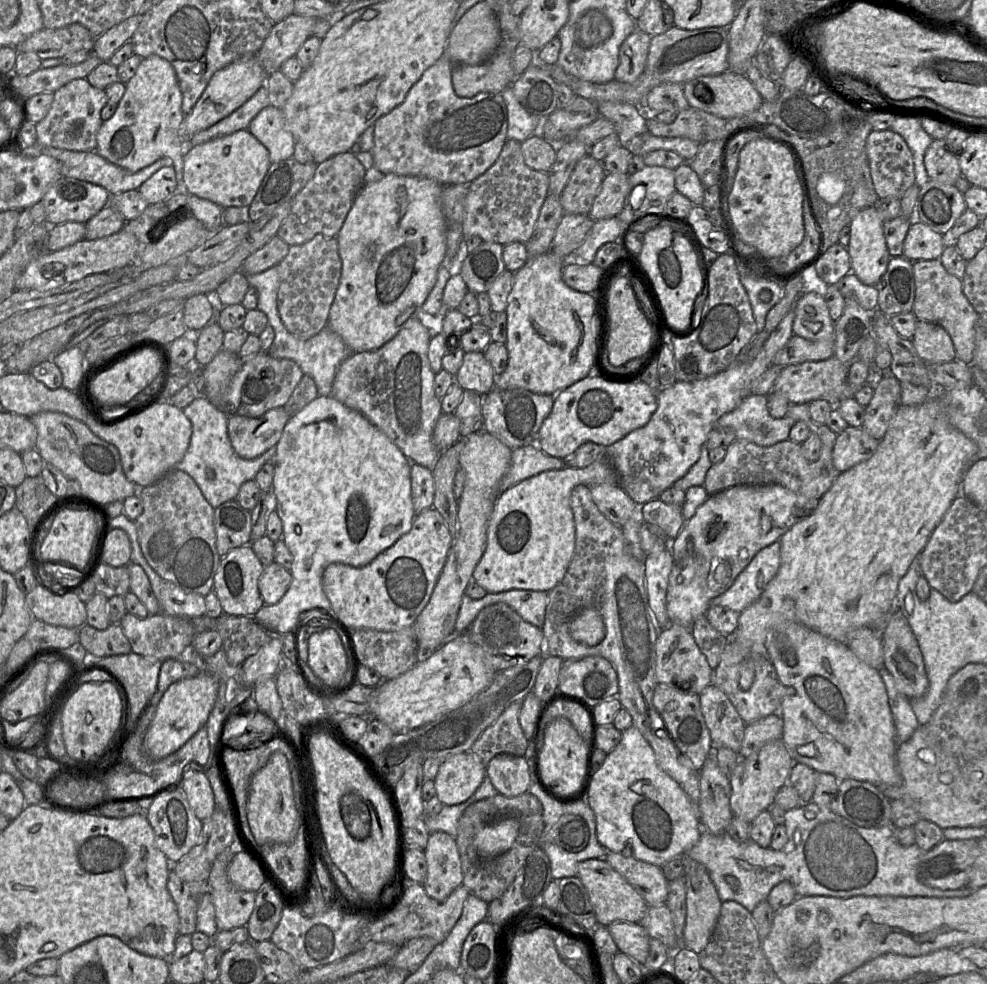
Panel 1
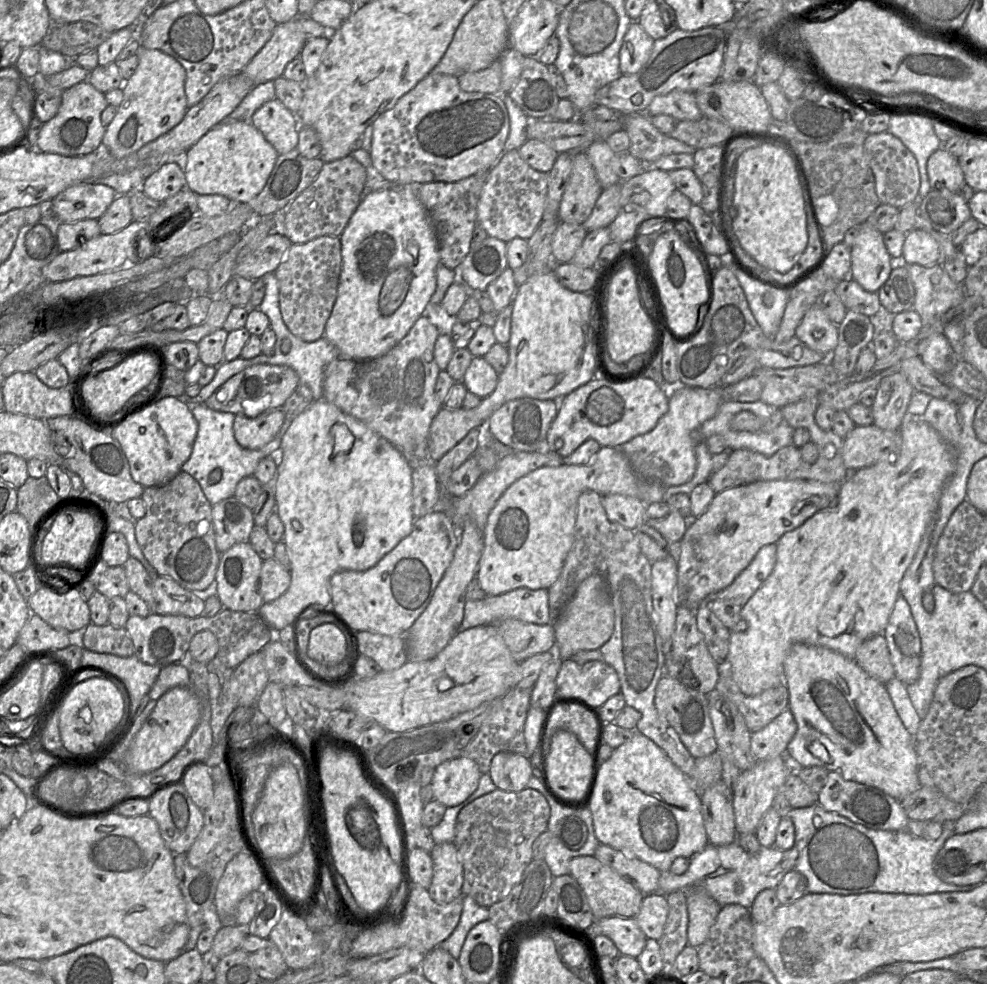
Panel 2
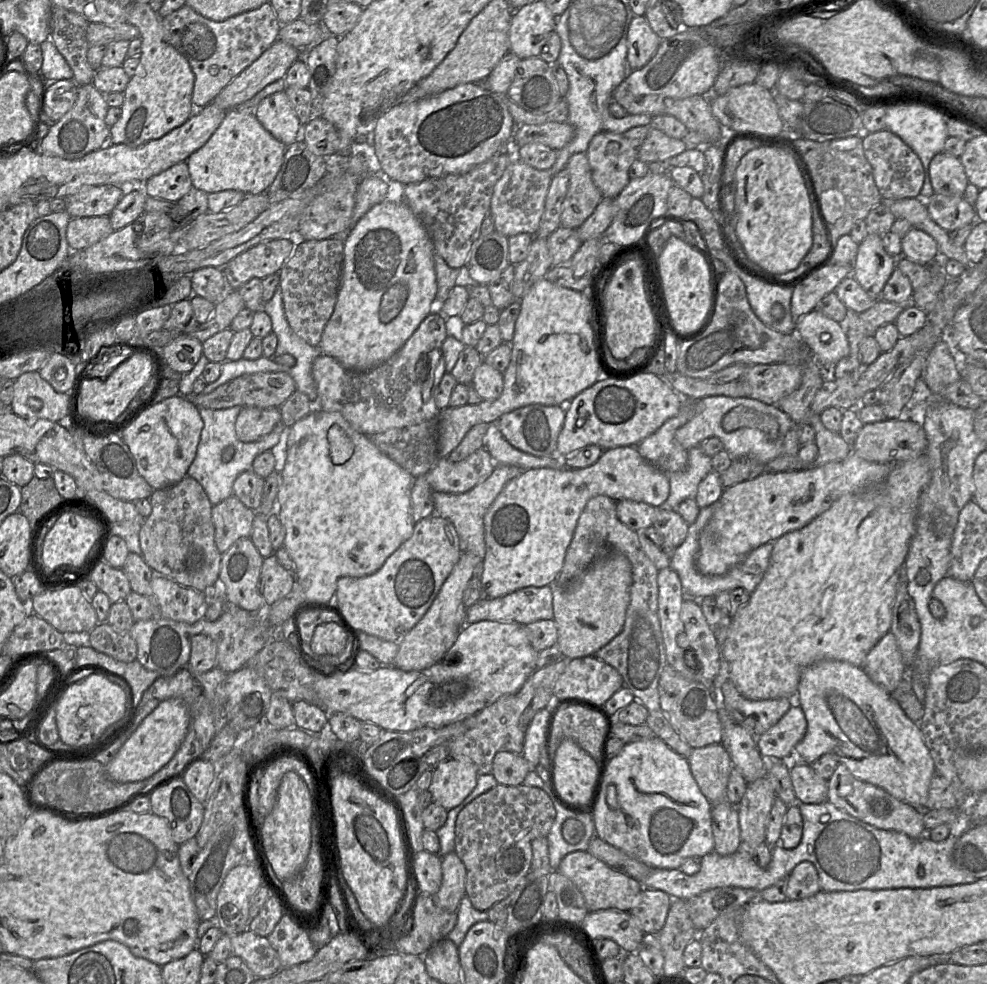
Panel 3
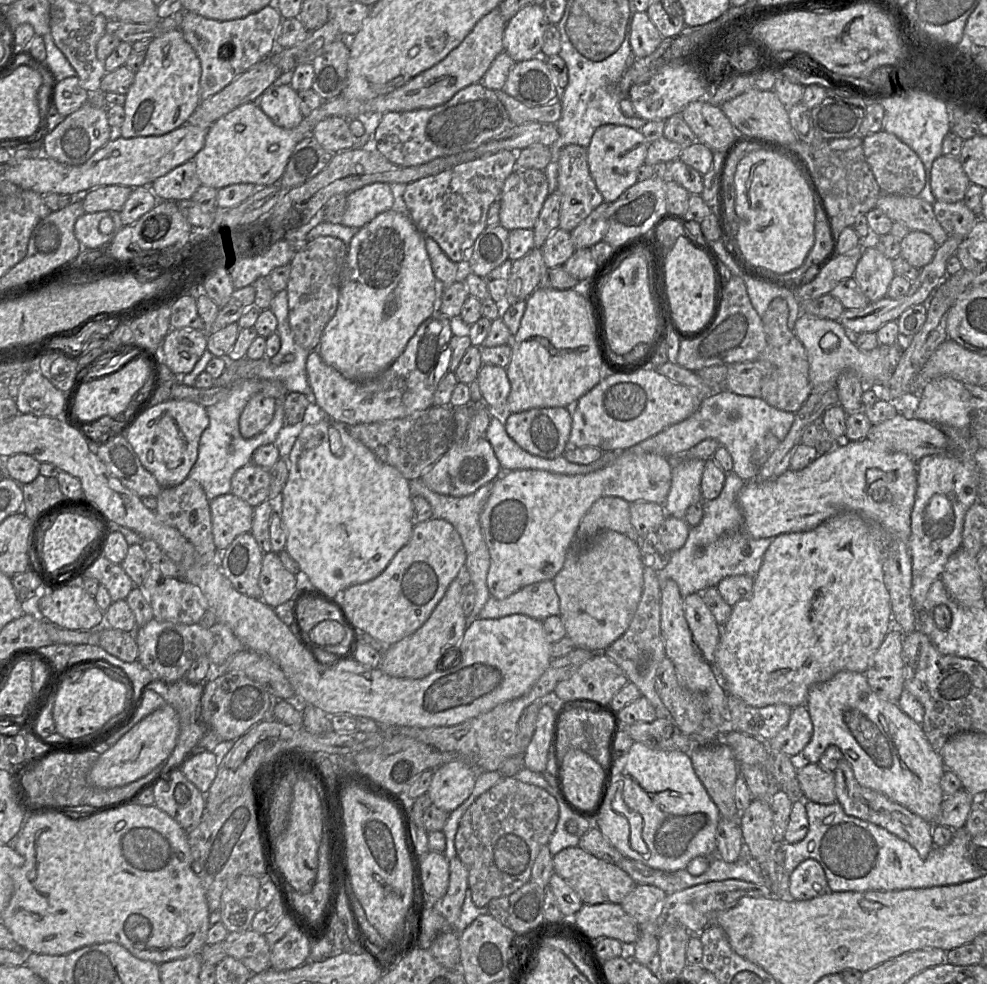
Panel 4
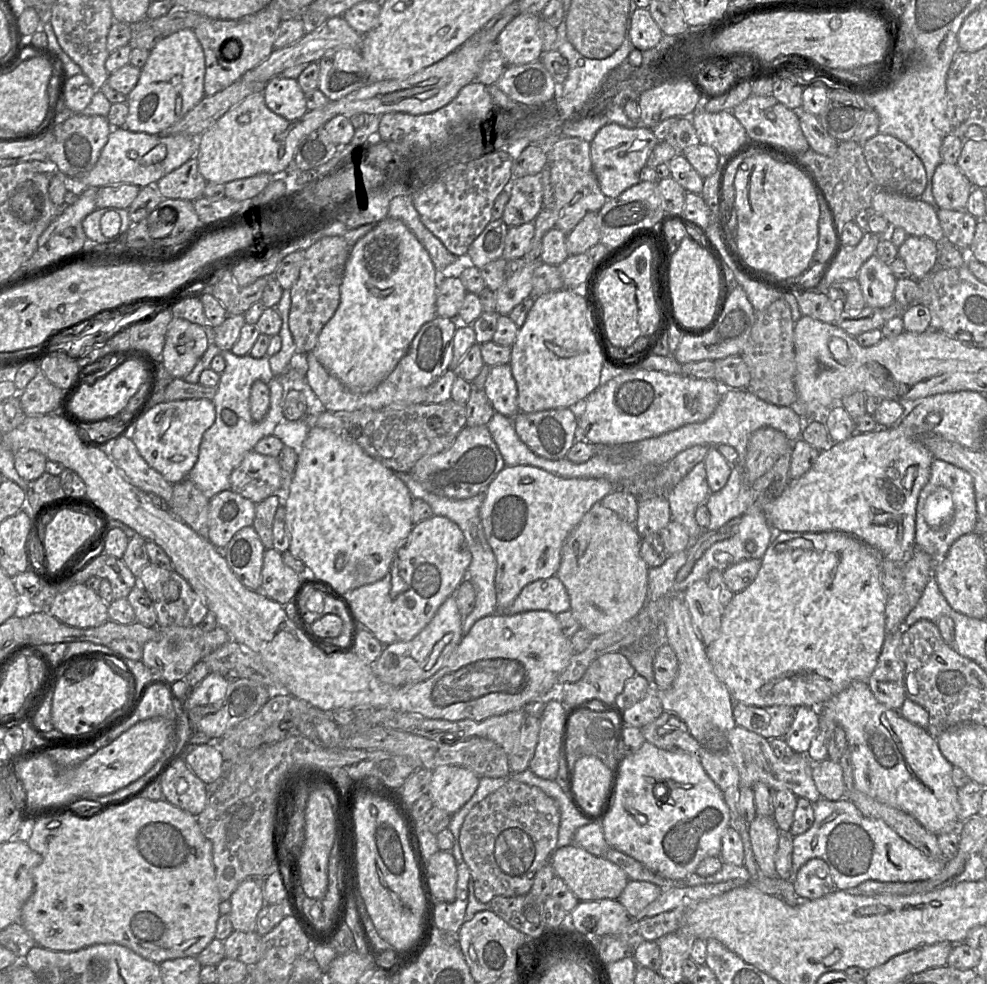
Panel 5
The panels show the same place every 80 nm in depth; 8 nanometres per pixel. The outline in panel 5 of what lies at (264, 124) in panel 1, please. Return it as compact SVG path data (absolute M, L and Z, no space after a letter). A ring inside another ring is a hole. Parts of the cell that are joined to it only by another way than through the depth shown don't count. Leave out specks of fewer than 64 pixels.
M274 76L267 82L263 94L267 107L286 120L297 120L307 112L305 93L297 79Z

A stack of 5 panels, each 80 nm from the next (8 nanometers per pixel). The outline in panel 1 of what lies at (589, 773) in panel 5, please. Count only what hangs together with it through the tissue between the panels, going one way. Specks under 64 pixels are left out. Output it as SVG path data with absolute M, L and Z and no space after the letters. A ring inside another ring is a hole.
M558 717L546 726L538 765L541 777L550 789L566 798L579 795L587 776L587 758L587 744L568 719Z

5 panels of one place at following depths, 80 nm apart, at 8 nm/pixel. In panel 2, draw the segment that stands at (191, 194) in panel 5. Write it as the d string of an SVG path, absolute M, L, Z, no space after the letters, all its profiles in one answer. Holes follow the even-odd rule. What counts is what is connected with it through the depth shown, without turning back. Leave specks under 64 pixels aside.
M176 162L166 163L142 184L142 191L150 198L163 202L186 186L185 173Z

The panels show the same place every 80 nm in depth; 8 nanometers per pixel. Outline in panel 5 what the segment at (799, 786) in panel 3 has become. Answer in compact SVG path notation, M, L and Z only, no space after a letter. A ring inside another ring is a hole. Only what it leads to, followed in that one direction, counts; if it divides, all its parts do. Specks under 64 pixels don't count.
M826 759L813 763L812 779L821 798L837 801L845 797L846 788L843 780L843 770L839 762Z

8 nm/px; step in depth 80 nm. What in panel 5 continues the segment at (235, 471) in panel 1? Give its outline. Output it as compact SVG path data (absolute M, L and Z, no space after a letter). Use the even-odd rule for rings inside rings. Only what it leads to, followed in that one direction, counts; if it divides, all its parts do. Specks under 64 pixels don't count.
M221 351L225 360L225 369L220 374L216 395L212 400L215 407L215 421L207 429L200 443L198 459L187 478L211 499L218 493L230 489L230 475L237 468L245 455L264 437L273 435L276 426L283 420L284 387L278 377L274 377L269 358L253 358L249 354L236 356L231 351ZM260 380L268 384L270 390L270 407L261 422L254 422L250 413L250 392L253 383Z

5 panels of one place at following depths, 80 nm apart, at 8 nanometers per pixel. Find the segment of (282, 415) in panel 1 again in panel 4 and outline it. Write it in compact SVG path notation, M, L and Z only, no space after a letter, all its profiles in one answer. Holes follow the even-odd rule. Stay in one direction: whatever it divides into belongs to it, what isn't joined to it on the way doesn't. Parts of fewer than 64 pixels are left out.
M262 393L254 394L244 407L239 418L239 431L243 438L250 439L261 433L272 421L276 399Z

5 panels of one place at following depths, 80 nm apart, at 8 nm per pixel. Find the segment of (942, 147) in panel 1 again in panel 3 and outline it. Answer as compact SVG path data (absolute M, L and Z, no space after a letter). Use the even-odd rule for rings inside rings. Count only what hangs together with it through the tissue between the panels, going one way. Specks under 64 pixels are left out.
M940 152L932 158L929 172L934 193L963 197L969 181L959 157Z

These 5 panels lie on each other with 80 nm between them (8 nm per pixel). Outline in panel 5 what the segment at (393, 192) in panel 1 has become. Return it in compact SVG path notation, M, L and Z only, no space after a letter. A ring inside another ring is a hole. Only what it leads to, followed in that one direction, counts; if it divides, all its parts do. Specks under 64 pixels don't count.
M387 217L351 248L340 287L340 303L319 334L312 353L349 391L365 394L374 390L407 353L420 328L436 316L439 273L425 247L398 219Z

